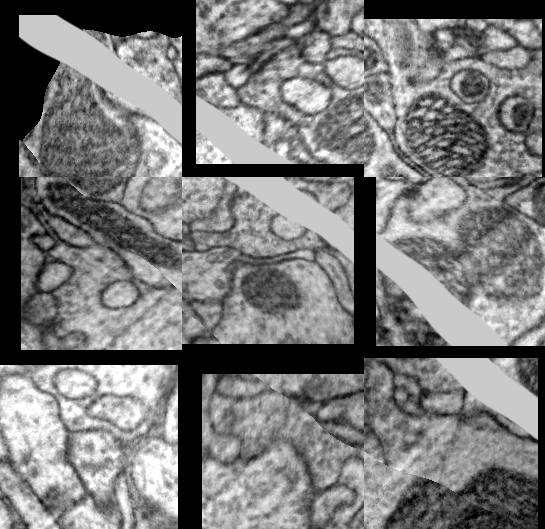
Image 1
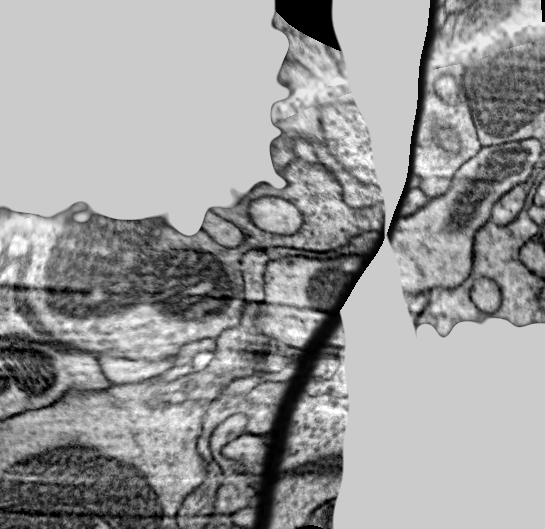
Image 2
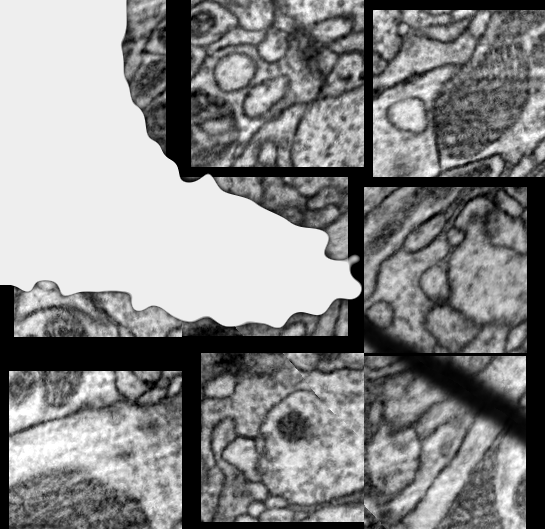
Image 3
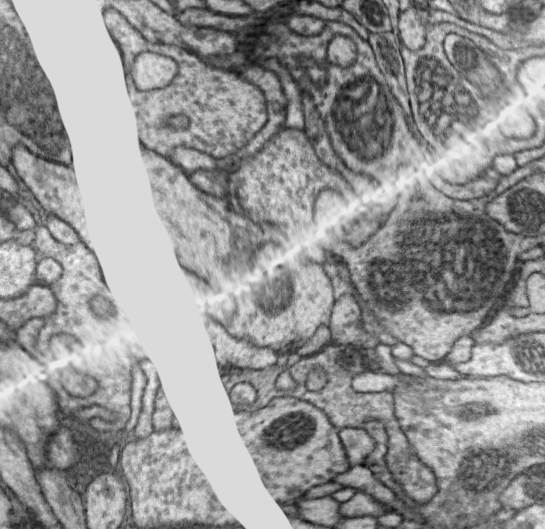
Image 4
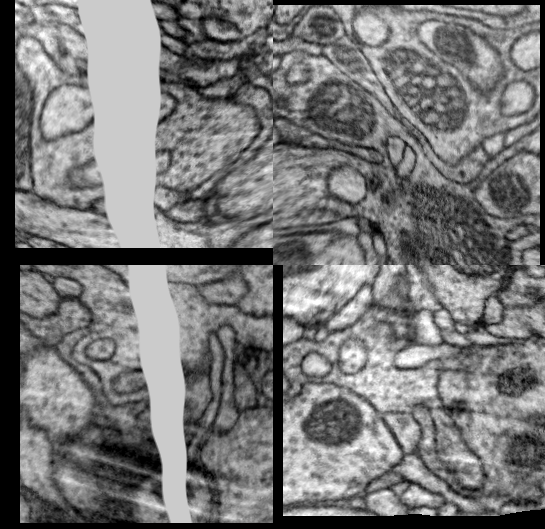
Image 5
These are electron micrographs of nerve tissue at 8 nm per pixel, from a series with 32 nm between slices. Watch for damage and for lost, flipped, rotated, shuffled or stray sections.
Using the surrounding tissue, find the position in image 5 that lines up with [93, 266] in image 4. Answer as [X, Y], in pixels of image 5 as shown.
[109, 275]

